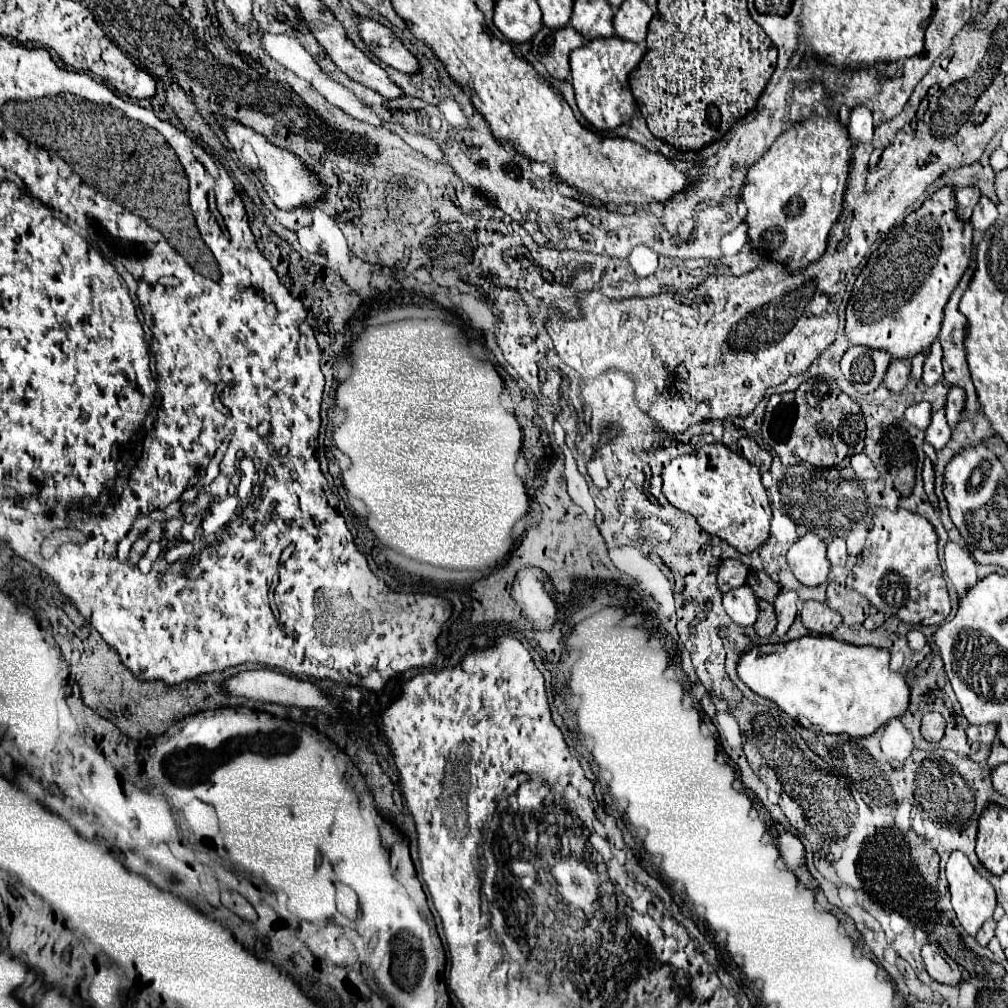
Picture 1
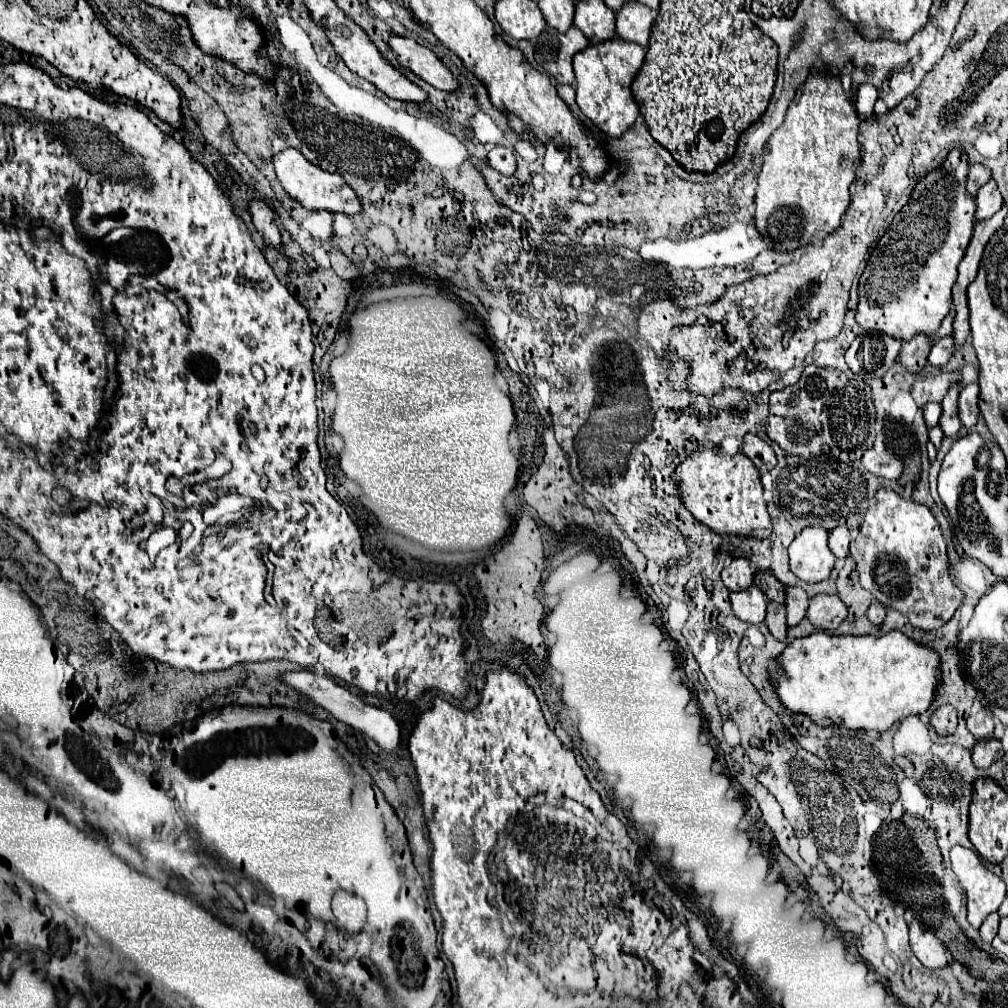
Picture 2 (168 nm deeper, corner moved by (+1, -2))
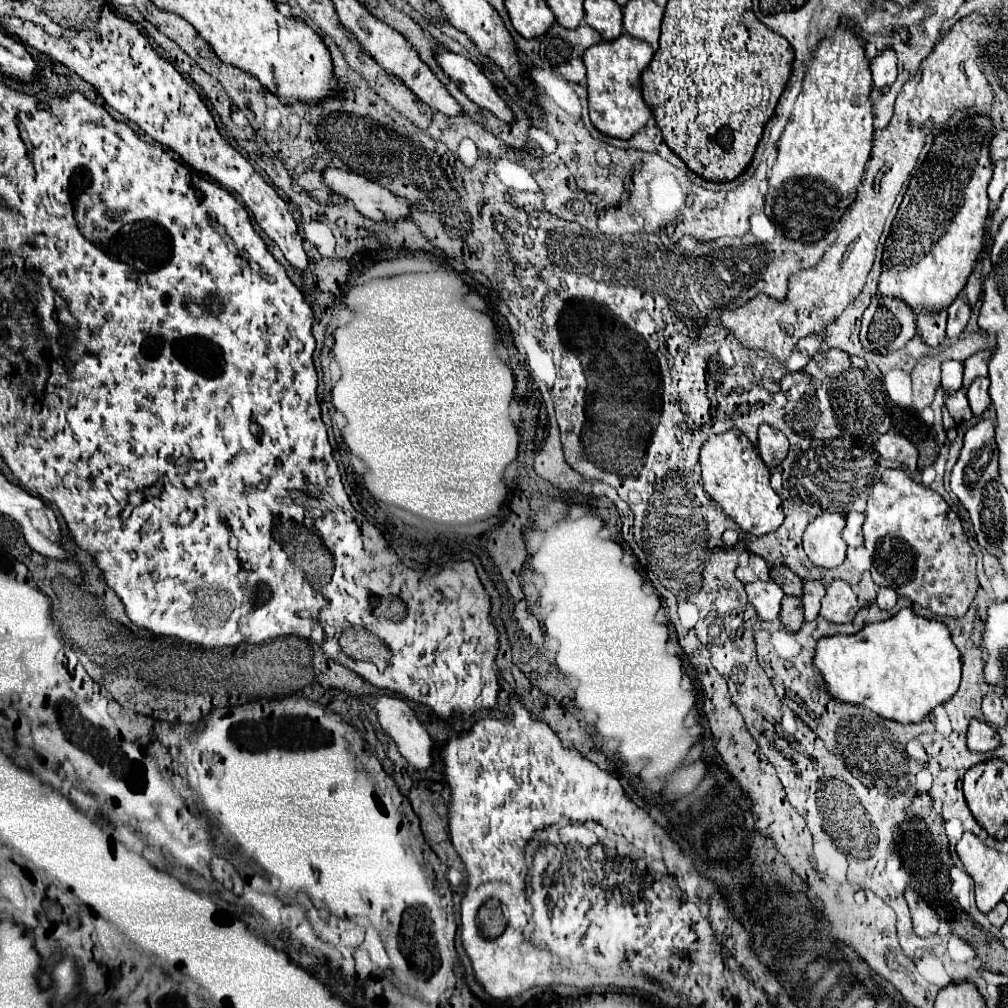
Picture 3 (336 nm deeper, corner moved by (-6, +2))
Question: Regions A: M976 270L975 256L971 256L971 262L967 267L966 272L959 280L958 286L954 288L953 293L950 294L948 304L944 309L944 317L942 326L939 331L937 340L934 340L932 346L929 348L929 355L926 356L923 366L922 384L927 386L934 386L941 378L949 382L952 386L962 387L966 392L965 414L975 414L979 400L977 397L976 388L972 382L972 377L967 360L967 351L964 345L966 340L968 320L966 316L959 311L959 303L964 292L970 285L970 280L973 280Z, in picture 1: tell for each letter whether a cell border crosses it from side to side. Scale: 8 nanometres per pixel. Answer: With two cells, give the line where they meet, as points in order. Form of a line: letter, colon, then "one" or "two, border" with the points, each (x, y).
A: two, border (938, 339), (942, 349), (941, 364), (943, 377)

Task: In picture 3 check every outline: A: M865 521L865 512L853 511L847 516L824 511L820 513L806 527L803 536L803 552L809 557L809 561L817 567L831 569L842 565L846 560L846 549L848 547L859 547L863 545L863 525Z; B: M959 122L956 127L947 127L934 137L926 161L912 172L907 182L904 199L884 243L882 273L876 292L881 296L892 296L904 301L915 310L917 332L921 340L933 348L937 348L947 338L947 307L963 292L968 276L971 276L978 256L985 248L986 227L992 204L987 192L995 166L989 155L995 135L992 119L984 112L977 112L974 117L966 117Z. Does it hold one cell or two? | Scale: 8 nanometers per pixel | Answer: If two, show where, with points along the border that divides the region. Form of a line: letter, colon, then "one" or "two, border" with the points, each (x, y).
A: two, border (845, 516), (842, 538), (847, 547)
B: two, border (946, 309), (929, 311), (919, 308), (916, 311)

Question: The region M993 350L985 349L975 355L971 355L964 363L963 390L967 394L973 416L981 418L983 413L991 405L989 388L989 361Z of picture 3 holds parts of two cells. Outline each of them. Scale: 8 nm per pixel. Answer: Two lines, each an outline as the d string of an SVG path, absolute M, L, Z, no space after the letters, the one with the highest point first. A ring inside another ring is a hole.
M985 349L975 355L971 355L964 363L963 390L967 392L972 380L981 376L989 376L989 361L993 350Z
M981 376L972 380L972 384L968 387L967 399L972 408L973 416L976 418L981 418L988 406L991 405L990 385L989 376Z

